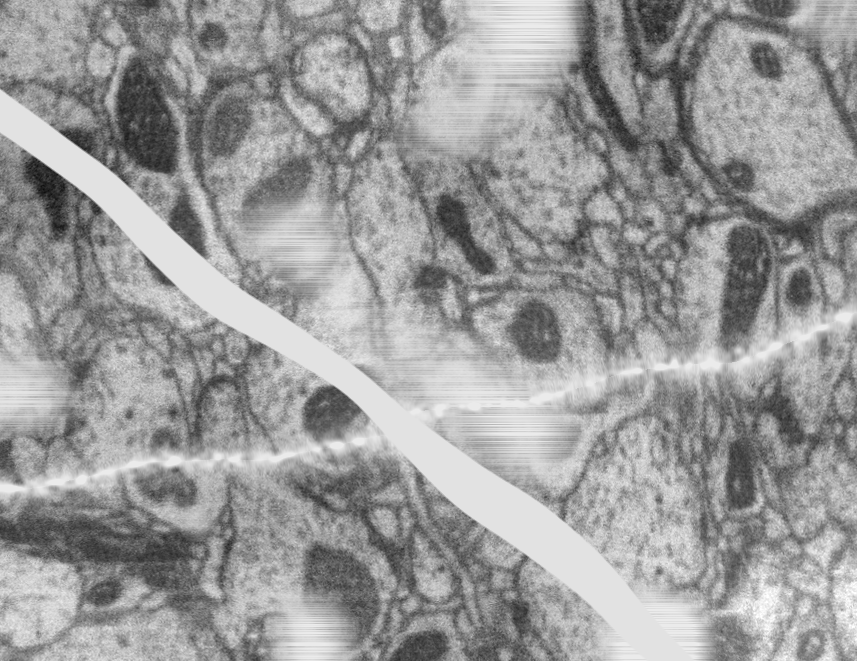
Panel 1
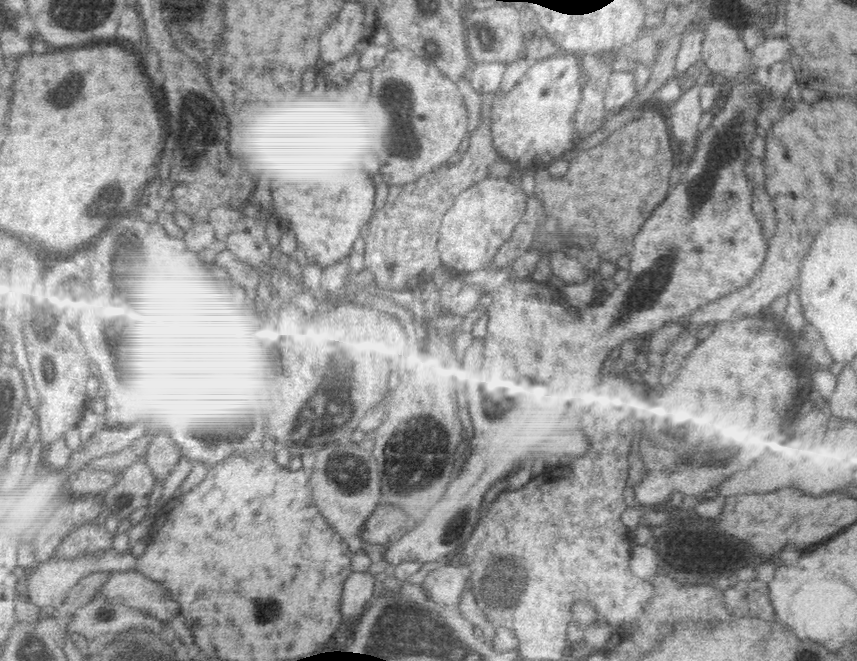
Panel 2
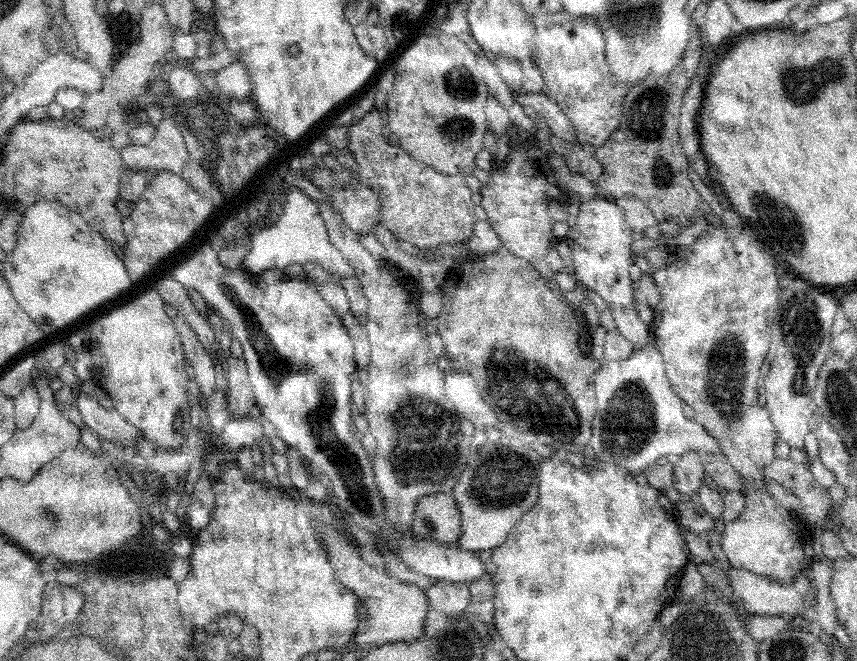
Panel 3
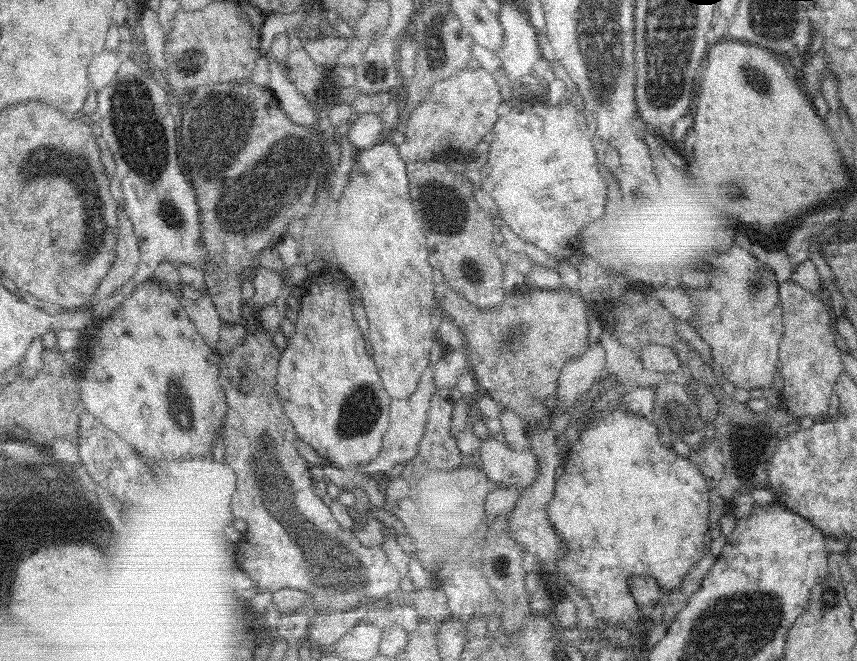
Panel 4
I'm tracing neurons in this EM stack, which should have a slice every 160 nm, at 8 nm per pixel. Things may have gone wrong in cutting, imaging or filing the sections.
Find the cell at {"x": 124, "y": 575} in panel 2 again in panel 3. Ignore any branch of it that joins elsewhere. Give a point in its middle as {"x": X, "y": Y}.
{"x": 762, "y": 597}

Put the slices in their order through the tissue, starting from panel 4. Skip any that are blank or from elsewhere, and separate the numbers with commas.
4, 1, 2, 3

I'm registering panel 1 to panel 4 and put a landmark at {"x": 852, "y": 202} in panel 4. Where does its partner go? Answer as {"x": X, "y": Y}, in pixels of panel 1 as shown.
{"x": 852, "y": 175}

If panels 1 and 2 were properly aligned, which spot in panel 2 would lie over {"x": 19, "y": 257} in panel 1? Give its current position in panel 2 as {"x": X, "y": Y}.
{"x": 829, "y": 250}

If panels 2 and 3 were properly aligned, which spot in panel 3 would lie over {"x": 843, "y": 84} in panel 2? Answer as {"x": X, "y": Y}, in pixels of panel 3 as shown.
{"x": 16, "y": 106}

